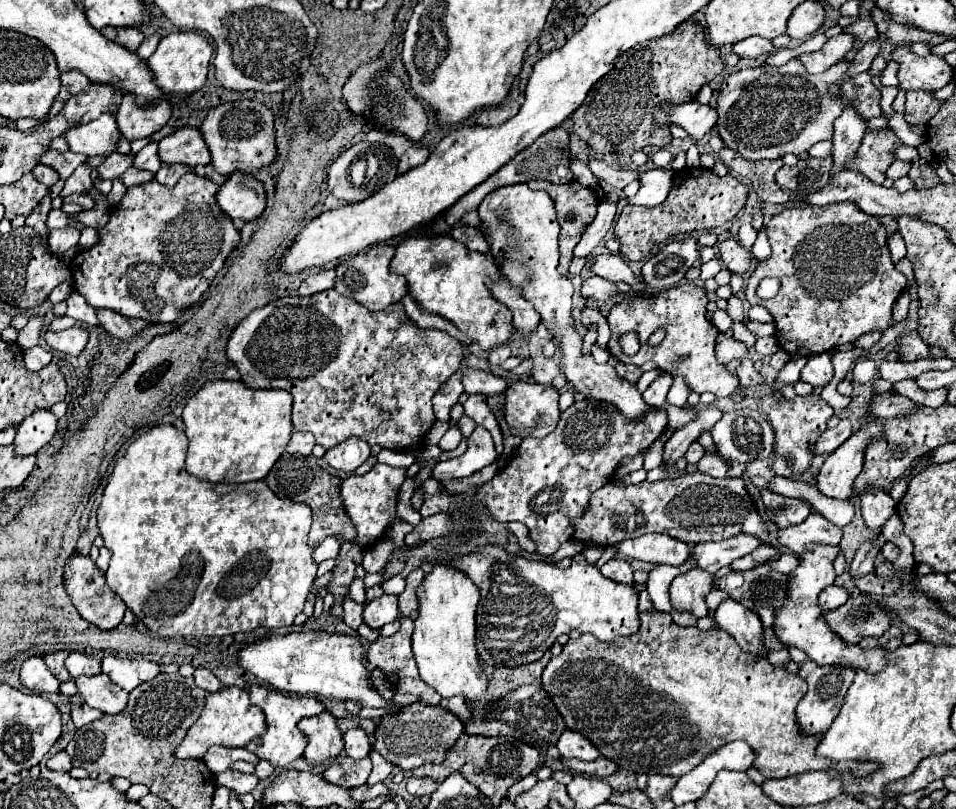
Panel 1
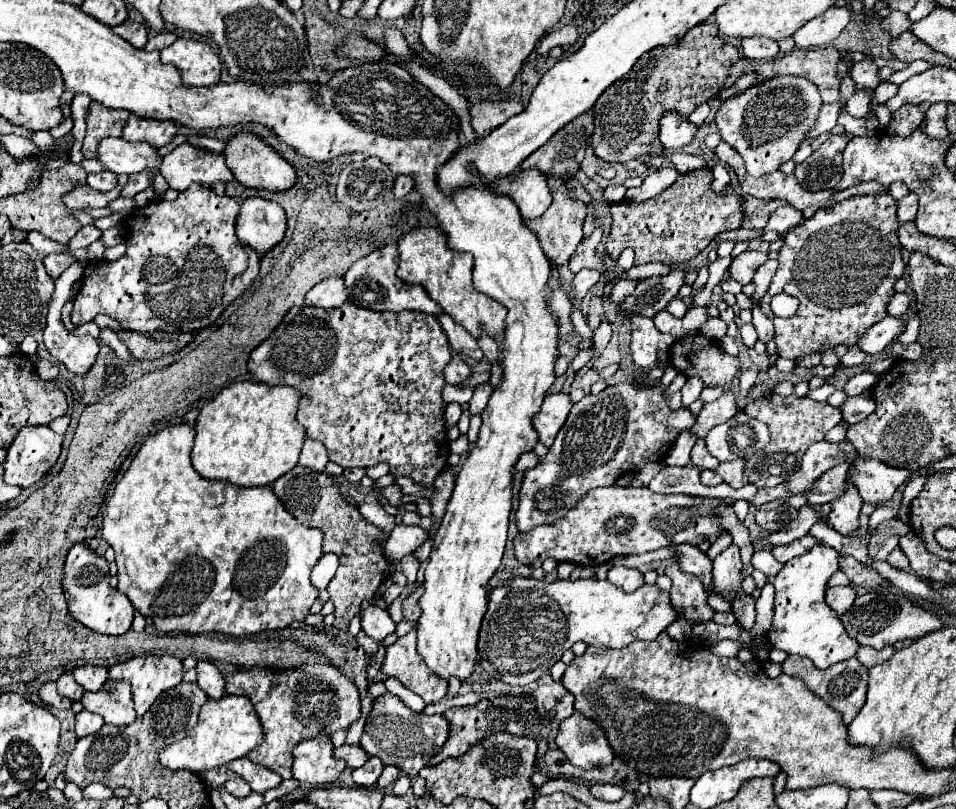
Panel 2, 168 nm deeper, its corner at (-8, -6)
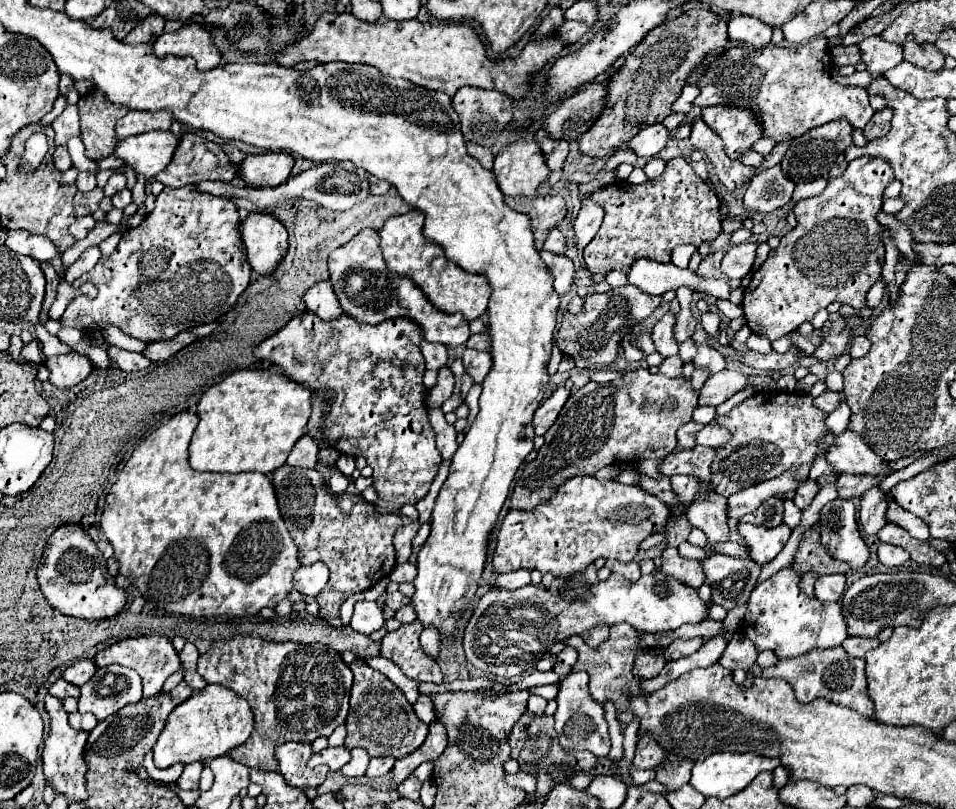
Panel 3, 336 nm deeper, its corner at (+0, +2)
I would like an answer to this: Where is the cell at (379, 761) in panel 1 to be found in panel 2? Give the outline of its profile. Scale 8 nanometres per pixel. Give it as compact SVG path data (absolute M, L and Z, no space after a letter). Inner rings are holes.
M384 767L384 771L382 771L382 775L380 775L380 779L378 779L378 787L380 789L384 789L384 787L388 787L388 785L392 785L396 779L400 777L400 769L396 769L396 767Z

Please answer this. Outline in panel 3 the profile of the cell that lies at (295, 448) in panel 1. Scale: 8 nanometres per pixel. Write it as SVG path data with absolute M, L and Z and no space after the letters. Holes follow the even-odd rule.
M304 435L294 445L286 463L294 465L294 467L302 467L302 469L312 469L312 467L316 467L316 461L318 461L318 447L314 445L314 441L308 435Z

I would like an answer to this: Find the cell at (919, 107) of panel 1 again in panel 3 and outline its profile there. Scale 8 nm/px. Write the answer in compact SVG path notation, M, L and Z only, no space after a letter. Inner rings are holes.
M882 109L882 111L878 111L878 113L874 113L874 117L868 121L868 125L862 129L862 133L864 133L864 137L868 139L868 141L872 141L872 139L878 139L878 137L884 137L886 133L888 133L888 129L890 129L890 119L892 119L892 109Z

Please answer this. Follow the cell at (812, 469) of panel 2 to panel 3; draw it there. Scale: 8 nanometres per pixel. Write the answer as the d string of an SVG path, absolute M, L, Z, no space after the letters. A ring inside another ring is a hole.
M784 473L784 477L776 477L772 481L764 481L760 485L752 485L728 497L728 519L740 519L746 513L752 513L760 507L762 501L772 497L774 493L786 493L798 489L802 483L792 481L792 473Z

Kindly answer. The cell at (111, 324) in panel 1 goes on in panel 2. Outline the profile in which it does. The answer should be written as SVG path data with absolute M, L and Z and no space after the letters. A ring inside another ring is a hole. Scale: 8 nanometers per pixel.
M124 329L118 331L118 337L128 347L130 355L136 359L158 359L162 355L176 353L194 339L192 333L166 333L166 331L136 333Z

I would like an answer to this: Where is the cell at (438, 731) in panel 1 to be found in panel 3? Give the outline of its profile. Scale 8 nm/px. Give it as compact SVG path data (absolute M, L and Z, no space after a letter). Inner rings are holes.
M356 659L350 663L354 673L352 697L350 697L350 711L346 719L346 749L362 747L368 751L370 757L386 757L392 755L396 759L414 753L428 735L428 725L422 723L410 703L404 699L404 693L394 687L394 683L382 675L380 671L368 667L366 659Z

